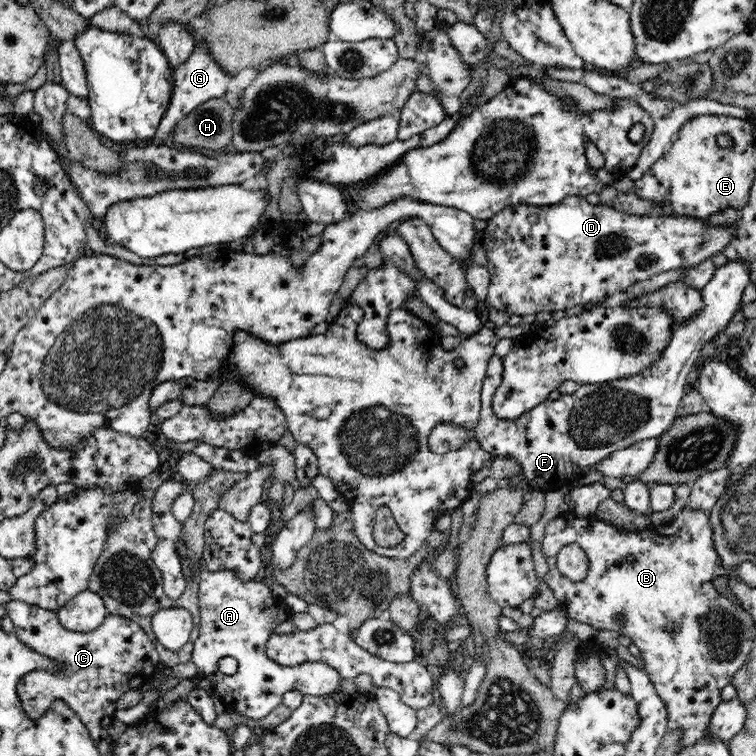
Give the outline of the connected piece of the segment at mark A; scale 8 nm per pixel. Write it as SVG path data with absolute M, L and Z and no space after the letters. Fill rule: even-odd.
M200 560L198 604L200 607L199 635L193 646L191 660L197 666L198 674L211 682L210 691L220 693L228 712L238 712L242 716L260 720L264 716L268 716L282 702L282 696L288 690L296 689L303 695L324 696L332 694L340 686L343 679L342 675L322 661L284 666L268 657L266 644L272 633L290 635L298 628L292 622L294 612L284 603L284 599L274 597L268 585L263 581L256 581L255 579L244 581L242 577L238 577L236 571L230 569L210 571L204 565L204 561ZM224 656L232 656L238 661L235 674L226 675L218 669L218 660Z

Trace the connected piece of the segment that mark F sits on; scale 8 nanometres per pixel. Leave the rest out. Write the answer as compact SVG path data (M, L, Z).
M730 259L726 265L716 268L710 282L700 291L705 308L688 321L676 321L679 324L673 328L672 338L659 361L630 378L581 385L575 394L561 395L560 398L553 401L546 400L514 420L501 419L493 411L493 397L502 379L503 359L492 354L481 391L480 420L478 420L476 428L469 430L470 438L478 440L482 449L494 457L515 458L521 464L520 478L528 479L529 486L534 489L548 492L560 490L560 488L571 488L570 485L575 480L582 480L582 476L589 469L595 467L596 463L604 460L612 452L628 448L631 444L641 440L657 438L659 434L670 428L670 422L677 417L679 402L689 388L687 380L690 368L694 366L702 347L712 341L724 328L728 328L728 322L734 318L734 314L737 314L738 310L742 310L741 298L748 284L751 284L748 263Z

